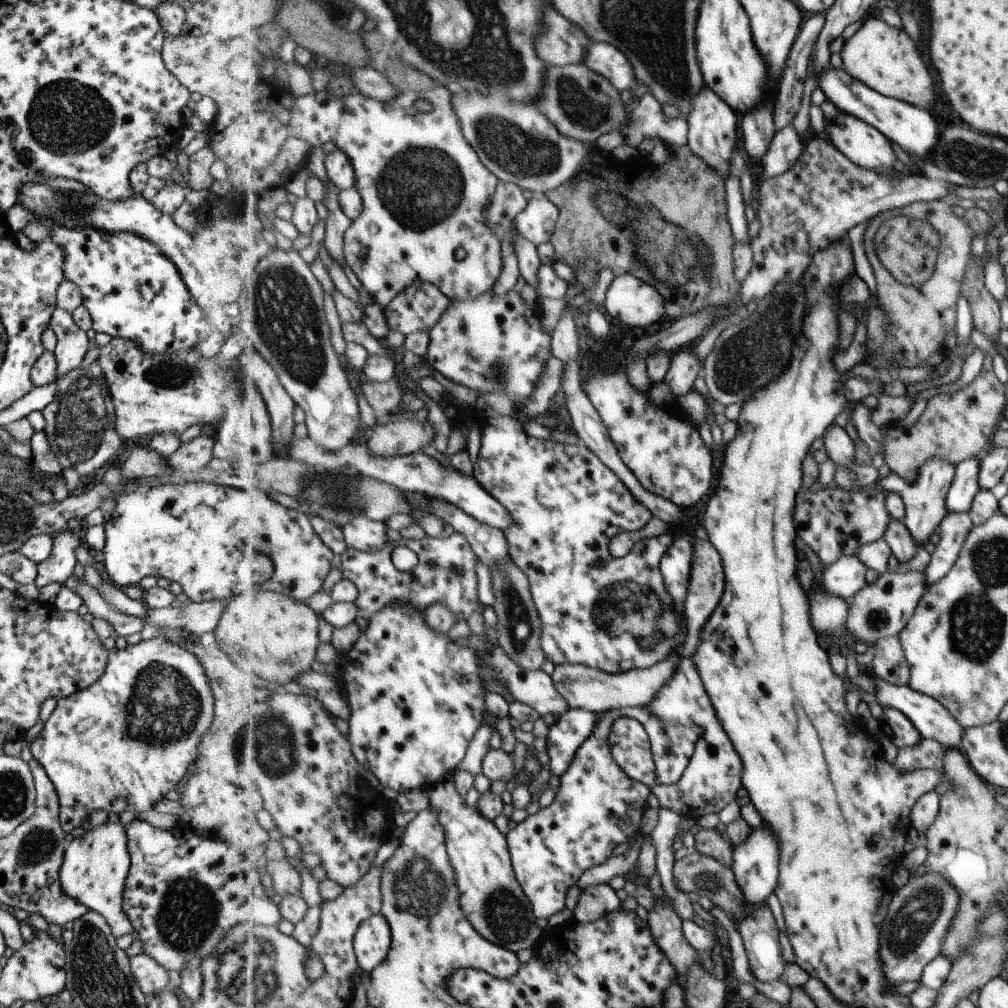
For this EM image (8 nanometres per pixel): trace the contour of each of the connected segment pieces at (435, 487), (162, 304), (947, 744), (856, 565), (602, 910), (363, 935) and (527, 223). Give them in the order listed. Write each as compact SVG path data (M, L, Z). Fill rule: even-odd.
M293 437L293 442L287 446L289 457L298 462L303 462L307 466L315 466L317 471L347 471L352 470L361 475L372 477L381 482L387 482L403 492L413 492L426 495L428 498L441 498L446 502L451 502L454 506L461 508L466 514L477 518L479 522L487 523L507 532L515 520L509 512L509 508L505 508L497 498L493 497L476 478L471 475L459 472L455 466L443 466L439 460L431 458L429 454L409 454L404 456L395 456L393 458L383 458L383 456L375 456L371 454L371 450L367 445L355 444L352 441L345 446L343 450L337 452L327 452L323 446L319 446L317 442L313 442L311 438Z
M17 201L5 213L5 222L13 234L21 231L27 222L38 220L49 230L49 238L53 244L63 250L63 277L73 282L81 296L81 305L89 312L92 329L95 333L104 333L116 338L125 338L137 344L140 350L153 354L172 354L191 349L205 340L209 330L201 309L190 298L187 287L175 266L165 257L157 246L131 232L101 232L87 226L65 228L53 220L37 218L29 210L25 210Z
M869 673L871 678L876 682L876 697L880 707L887 706L887 708L897 708L901 710L909 722L919 732L922 739L935 740L939 742L944 750L950 748L959 748L958 744L961 742L961 737L964 736L964 727L956 722L956 719L951 715L939 702L930 698L928 695L911 690L909 686L895 686L891 682L877 679Z
M856 555L843 557L835 564L826 566L821 572L821 587L833 596L841 596L845 600L852 600L866 586L865 574L867 564Z
M609 884L589 886L580 894L578 905L573 910L574 918L581 923L591 923L619 910L622 902L620 893Z
M374 915L361 922L353 944L362 971L370 974L383 964L391 951L392 943L391 926L384 915Z
M539 194L529 200L527 208L515 219L517 232L539 246L550 242L559 220L559 208L548 194Z

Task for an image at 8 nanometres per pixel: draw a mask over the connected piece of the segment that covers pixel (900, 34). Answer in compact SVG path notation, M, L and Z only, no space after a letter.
M873 16L870 18L871 20L864 20L856 33L846 40L841 52L842 68L887 96L927 110L933 98L933 82L927 66L923 64L913 42L909 40L909 34L901 28L889 26L881 18L873 18Z

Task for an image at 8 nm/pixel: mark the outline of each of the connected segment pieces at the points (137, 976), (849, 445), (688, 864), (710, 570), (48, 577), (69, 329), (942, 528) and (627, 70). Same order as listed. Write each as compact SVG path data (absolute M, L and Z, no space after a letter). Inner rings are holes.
M140 953L128 958L128 966L130 974L145 1000L153 998L159 992L172 990L167 970L156 964L149 956Z
M833 424L824 435L824 448L830 460L839 466L849 466L856 463L857 446L847 430L839 424Z
M698 851L692 855L687 855L681 860L677 860L674 865L674 876L677 888L687 895L691 892L698 894L700 897L708 897L717 904L717 908L723 910L736 923L745 920L749 914L753 914L757 908L767 906L767 902L759 902L759 904L749 904L745 900L745 894L741 890L741 886L737 884L733 875L734 871L731 866L725 866L723 862L719 862L715 858L700 854Z
M695 540L695 560L693 560L693 572L684 608L684 614L688 622L688 636L680 649L681 656L689 659L695 656L695 650L697 650L697 646L701 642L699 640L701 638L701 630L709 622L709 618L715 612L715 608L719 606L723 592L725 592L725 572L723 572L721 554L717 552L717 548L709 540Z
M70 530L59 532L52 539L52 550L49 557L36 566L34 586L39 589L45 584L62 584L73 575L78 564L75 550L79 547L79 539Z
M53 310L48 328L57 338L52 354L57 366L56 378L59 378L79 366L87 352L89 340L85 332L75 325L71 313L65 310Z
M967 513L948 514L944 517L939 526L939 542L933 546L933 552L929 554L929 563L923 570L926 587L939 582L953 567L971 526Z
M593 42L587 48L587 56L585 56L585 64L593 70L603 74L607 80L613 83L613 86L623 92L629 90L633 84L638 84L639 80L635 78L635 72L629 64L629 60L625 58L623 52L619 52L615 46L611 44L603 44L603 42Z

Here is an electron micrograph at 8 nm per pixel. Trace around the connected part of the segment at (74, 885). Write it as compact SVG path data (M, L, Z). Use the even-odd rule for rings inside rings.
M105 822L93 826L88 832L74 833L71 842L63 850L63 858L58 871L61 890L85 906L86 911L99 914L115 939L123 934L131 934L131 924L121 912L121 894L129 869L129 854L126 848L126 832L119 823Z

